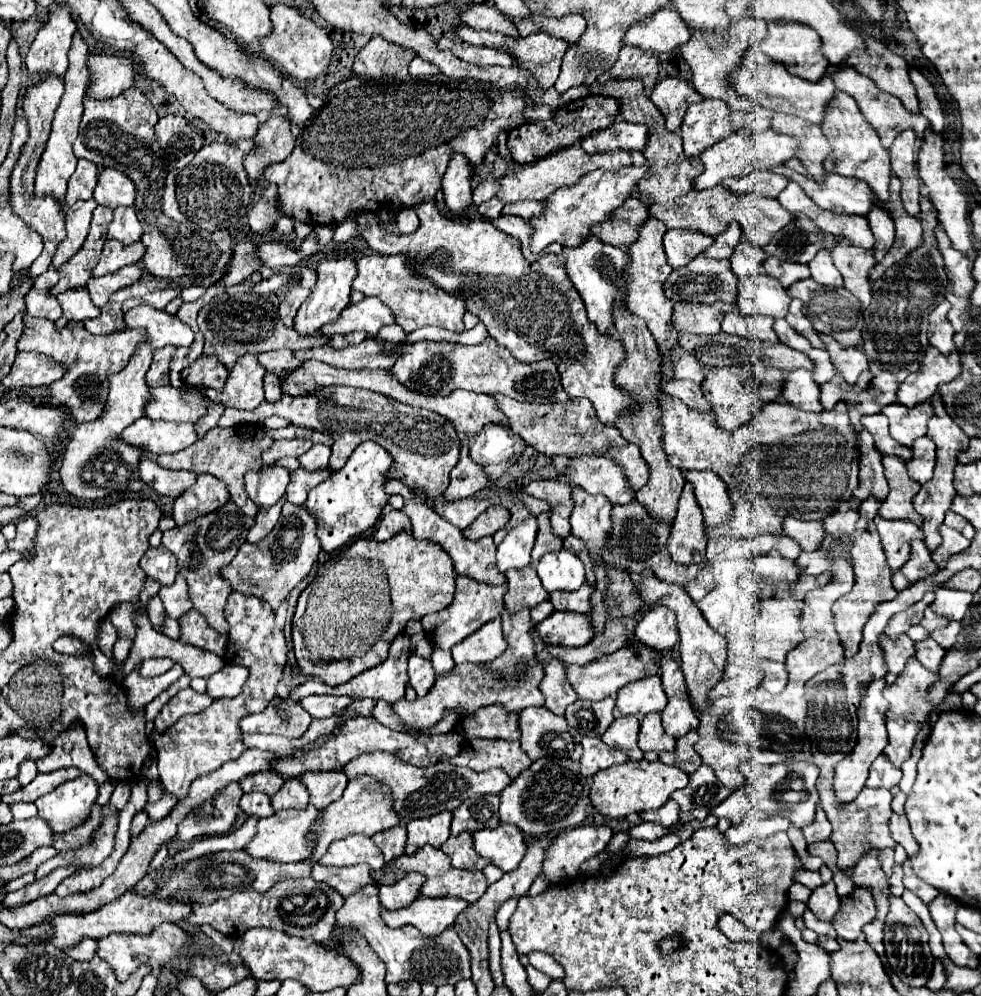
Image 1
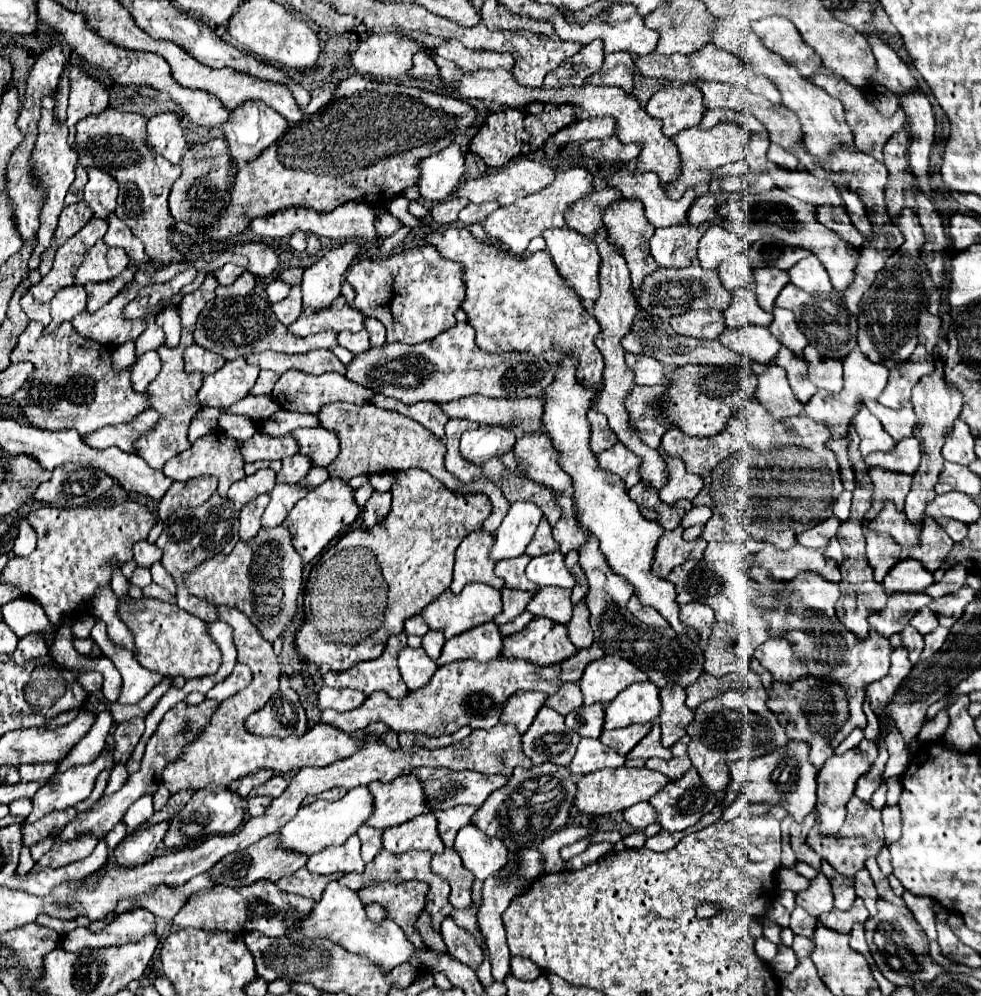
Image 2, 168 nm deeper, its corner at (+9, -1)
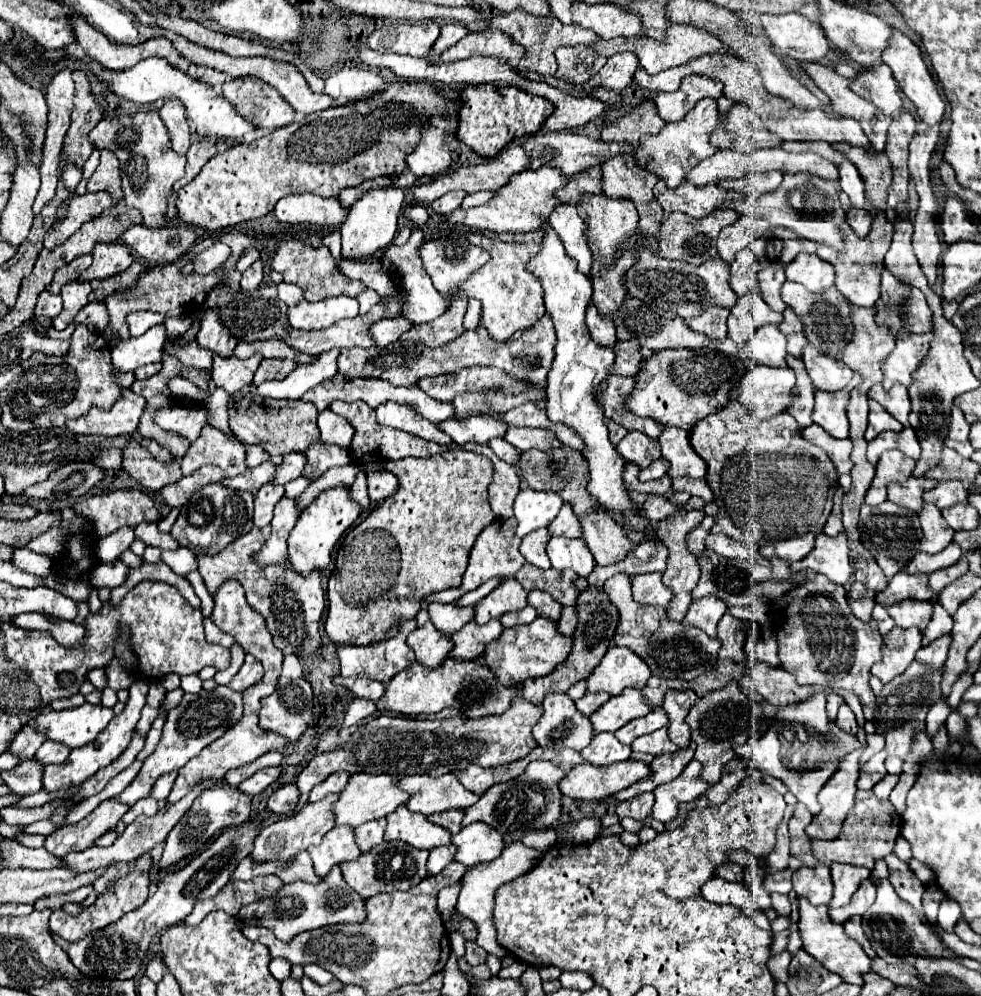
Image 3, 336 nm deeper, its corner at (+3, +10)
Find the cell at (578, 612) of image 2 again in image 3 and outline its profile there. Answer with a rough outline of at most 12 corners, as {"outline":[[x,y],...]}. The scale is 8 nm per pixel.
{"outline":[[565,607],[559,629],[577,631],[575,607]]}

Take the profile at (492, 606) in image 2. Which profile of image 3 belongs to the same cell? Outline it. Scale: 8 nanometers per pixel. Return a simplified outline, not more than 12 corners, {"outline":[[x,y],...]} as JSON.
{"outline":[[509,577],[475,605],[473,621],[527,607],[527,593]]}

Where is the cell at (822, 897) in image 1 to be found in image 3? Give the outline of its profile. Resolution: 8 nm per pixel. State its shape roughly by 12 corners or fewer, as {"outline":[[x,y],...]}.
{"outline":[[801,867],[793,873],[797,897],[829,905],[829,867]]}

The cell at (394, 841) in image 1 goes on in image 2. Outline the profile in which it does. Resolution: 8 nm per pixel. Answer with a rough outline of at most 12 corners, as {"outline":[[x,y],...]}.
{"outline":[[363,824],[357,830],[361,858],[371,862],[381,850],[381,830]]}

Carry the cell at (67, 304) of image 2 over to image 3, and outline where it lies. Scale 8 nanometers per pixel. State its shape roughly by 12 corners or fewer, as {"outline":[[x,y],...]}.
{"outline":[[79,279],[61,289],[63,311],[53,319],[65,329],[89,303],[91,285]]}

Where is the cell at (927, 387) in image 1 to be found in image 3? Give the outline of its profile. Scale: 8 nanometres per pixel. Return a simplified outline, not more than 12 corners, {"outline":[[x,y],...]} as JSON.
{"outline":[[906,333],[883,363],[883,385],[911,383],[933,333]]}

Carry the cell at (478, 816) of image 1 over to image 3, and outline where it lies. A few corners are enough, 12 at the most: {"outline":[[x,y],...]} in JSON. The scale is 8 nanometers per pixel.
{"outline":[[465,809],[443,811],[429,819],[453,835],[461,831]]}

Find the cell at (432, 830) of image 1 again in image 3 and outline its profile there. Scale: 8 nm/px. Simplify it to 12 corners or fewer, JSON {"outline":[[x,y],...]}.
{"outline":[[397,807],[387,817],[385,841],[417,849],[451,843],[451,833],[425,815]]}

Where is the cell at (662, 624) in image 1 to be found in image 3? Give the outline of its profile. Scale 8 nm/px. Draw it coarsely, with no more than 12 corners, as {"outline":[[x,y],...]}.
{"outline":[[661,573],[633,577],[637,603],[667,609],[673,591],[661,581]]}

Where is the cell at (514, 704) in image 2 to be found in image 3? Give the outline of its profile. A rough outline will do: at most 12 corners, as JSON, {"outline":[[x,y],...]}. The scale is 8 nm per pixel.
{"outline":[[601,587],[577,601],[573,651],[547,677],[523,683],[529,703],[565,693],[601,661],[617,611]]}

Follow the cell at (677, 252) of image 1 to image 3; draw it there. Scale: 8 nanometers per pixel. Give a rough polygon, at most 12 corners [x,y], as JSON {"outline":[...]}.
{"outline":[[731,209],[689,219],[669,213],[659,255],[701,265],[717,255],[719,231],[737,221]]}

